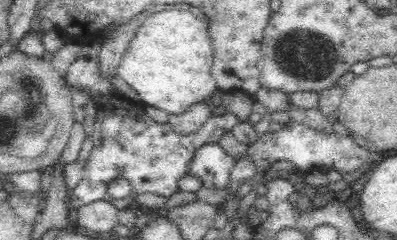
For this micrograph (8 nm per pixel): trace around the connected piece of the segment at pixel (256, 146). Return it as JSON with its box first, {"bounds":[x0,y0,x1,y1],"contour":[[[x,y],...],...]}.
{"bounds":[244,122,374,173],"contour":[[[293,122],[282,127],[279,131],[268,130],[249,146],[246,146],[244,156],[252,160],[252,164],[257,164],[259,170],[274,165],[278,161],[290,161],[297,171],[329,171],[330,169],[342,173],[352,173],[362,167],[374,155],[374,151],[366,151],[364,147],[354,143],[348,135],[340,135],[338,132],[329,134],[319,132],[302,123]]]}

